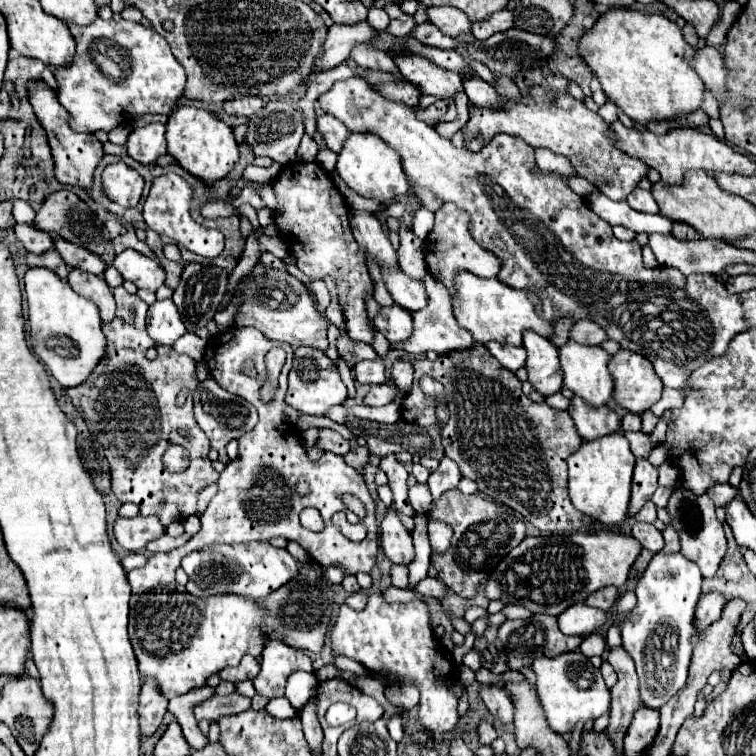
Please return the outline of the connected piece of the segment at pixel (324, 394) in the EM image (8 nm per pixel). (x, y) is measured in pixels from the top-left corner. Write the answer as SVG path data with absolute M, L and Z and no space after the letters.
M296 348L294 352L294 364L288 376L288 394L286 394L286 404L294 406L302 414L312 414L312 416L324 416L332 406L344 404L346 400L346 386L340 380L338 368L334 362L326 356L324 350L316 348Z

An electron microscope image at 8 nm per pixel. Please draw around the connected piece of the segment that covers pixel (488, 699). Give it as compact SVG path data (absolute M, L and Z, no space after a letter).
M482 686L480 696L494 718L500 718L500 722L504 722L504 724L510 724L514 720L514 712L516 712L514 702L512 702L512 696L504 688Z

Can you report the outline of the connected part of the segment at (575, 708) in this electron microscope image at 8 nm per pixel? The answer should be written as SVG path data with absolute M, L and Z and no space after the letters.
M568 652L560 654L556 658L536 658L532 664L532 670L536 672L536 690L538 700L544 708L548 726L558 732L566 734L572 732L578 722L594 722L598 716L606 714L610 710L610 690L602 680L602 674L598 668L592 666L592 662L582 656L580 652Z

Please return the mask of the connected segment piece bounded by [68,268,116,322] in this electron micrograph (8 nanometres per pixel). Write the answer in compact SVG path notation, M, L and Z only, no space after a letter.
M74 268L68 274L68 282L70 282L72 290L76 290L80 296L88 298L90 302L94 302L98 306L102 322L110 322L114 318L116 302L114 302L112 290L108 288L108 284L104 282L102 276L88 274L84 270L76 270Z

